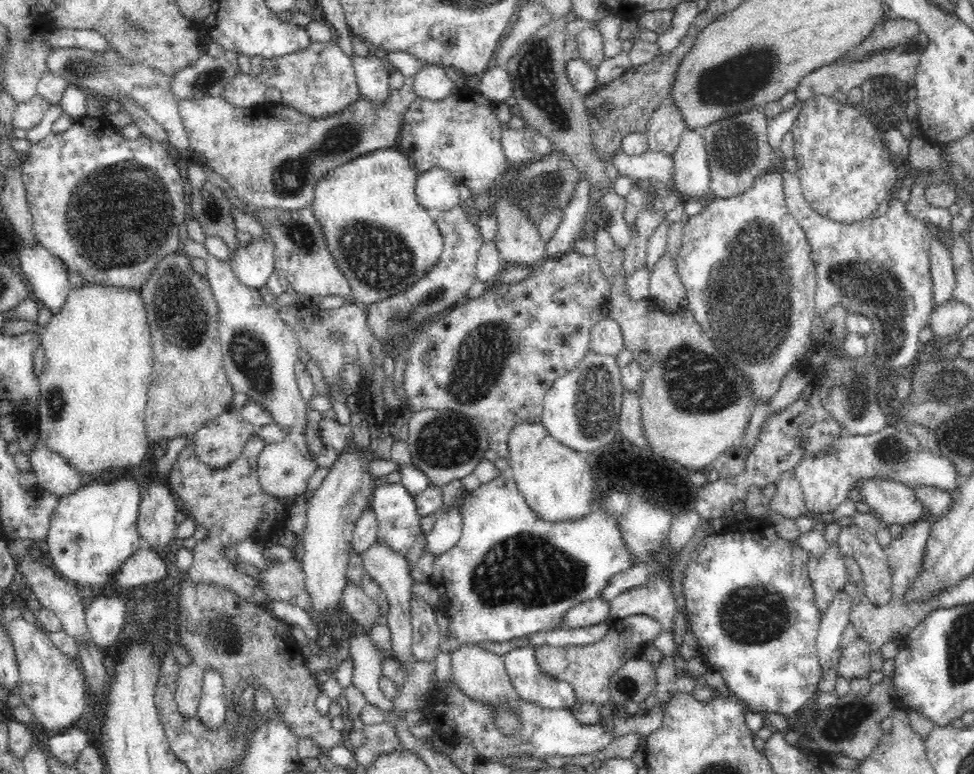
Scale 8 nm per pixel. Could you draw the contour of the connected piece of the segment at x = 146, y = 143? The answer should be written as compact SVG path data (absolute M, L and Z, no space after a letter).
M82 117L74 120L72 126L61 133L47 134L42 140L31 144L27 150L26 160L22 161L22 178L27 194L29 214L32 219L32 228L40 244L44 245L55 257L60 257L71 272L77 272L84 278L85 283L96 286L140 289L144 281L152 274L152 269L168 253L174 252L180 242L180 225L186 216L186 194L184 194L184 178L180 177L180 170L174 165L174 158L168 154L167 146L152 140L147 136L140 135L130 140L117 133L105 117Z

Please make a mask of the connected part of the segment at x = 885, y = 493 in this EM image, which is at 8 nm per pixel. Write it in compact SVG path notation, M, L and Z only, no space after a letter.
M871 480L859 488L863 501L870 506L870 512L882 520L883 525L910 525L927 517L923 503L915 496L913 488L895 480Z

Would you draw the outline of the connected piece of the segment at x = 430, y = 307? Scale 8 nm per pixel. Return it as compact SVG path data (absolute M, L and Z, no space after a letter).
M459 204L454 208L436 212L435 219L444 239L439 263L406 292L368 305L368 327L372 329L380 347L384 340L390 345L420 328L434 315L466 300L468 288L477 281L476 262L484 241L479 226L468 220L466 211Z

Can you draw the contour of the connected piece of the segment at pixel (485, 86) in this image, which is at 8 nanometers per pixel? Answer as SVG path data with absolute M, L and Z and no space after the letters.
M504 66L486 69L479 77L477 92L486 99L497 103L513 96L512 78Z

